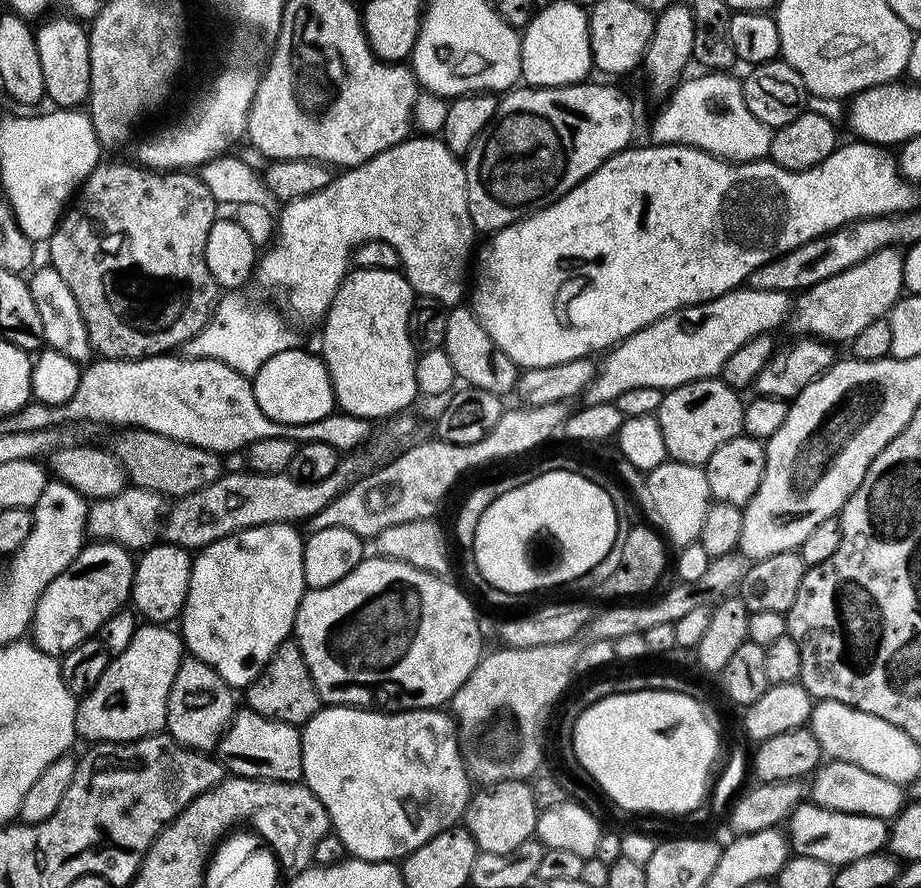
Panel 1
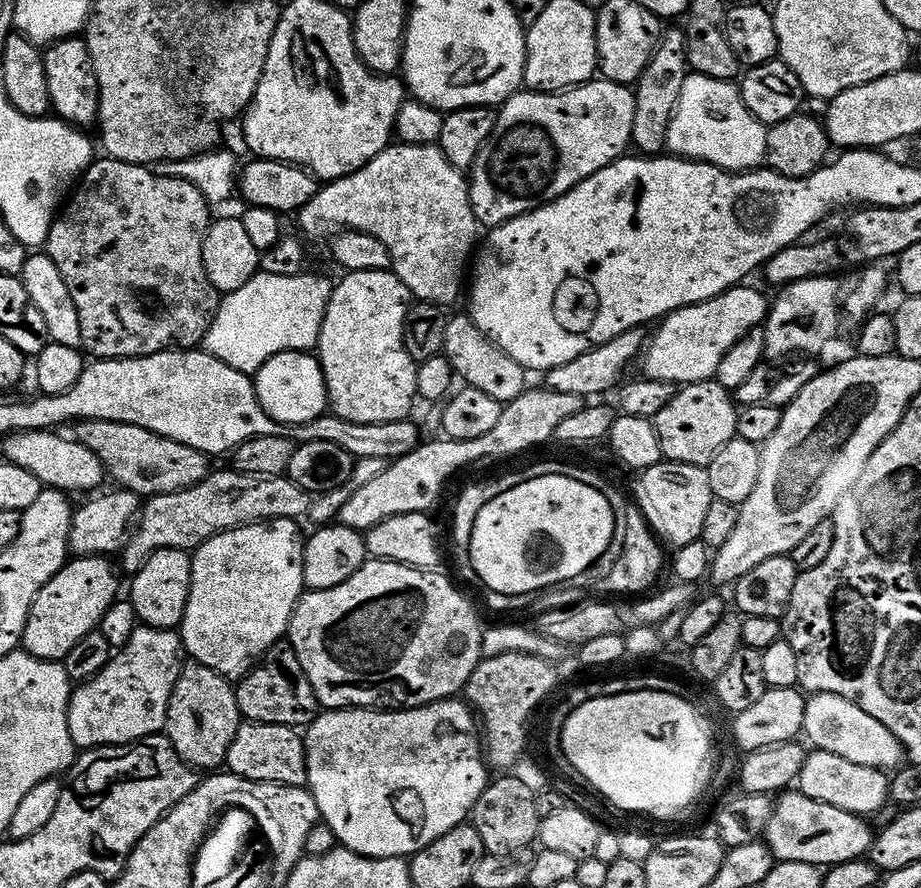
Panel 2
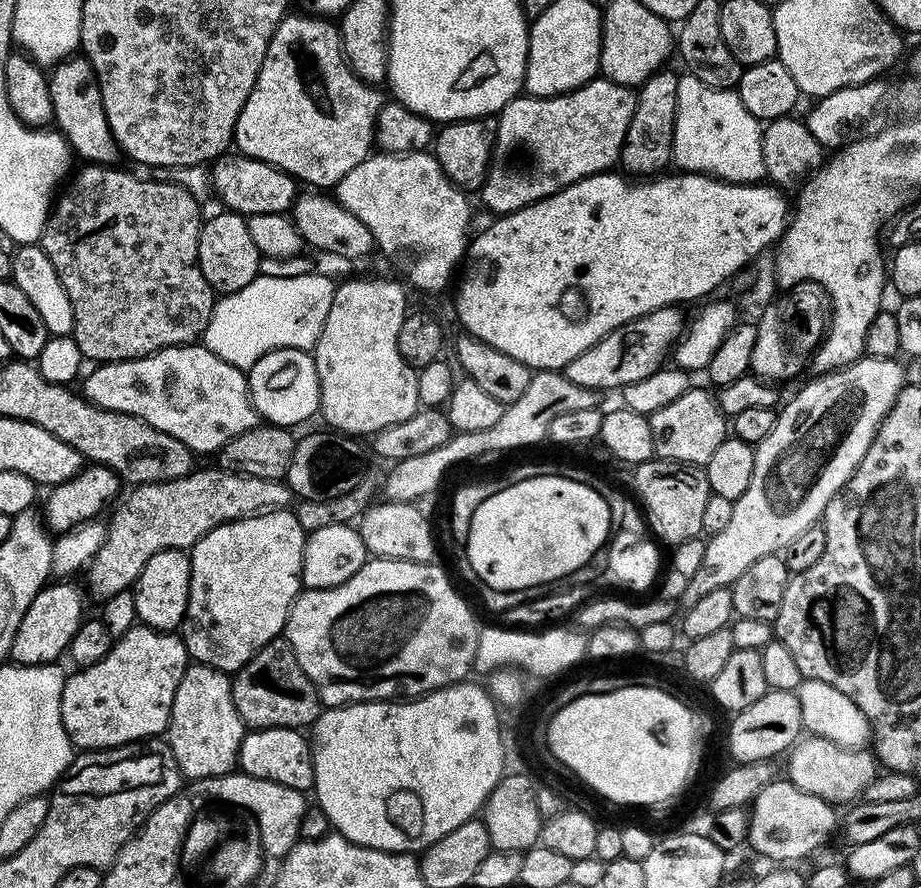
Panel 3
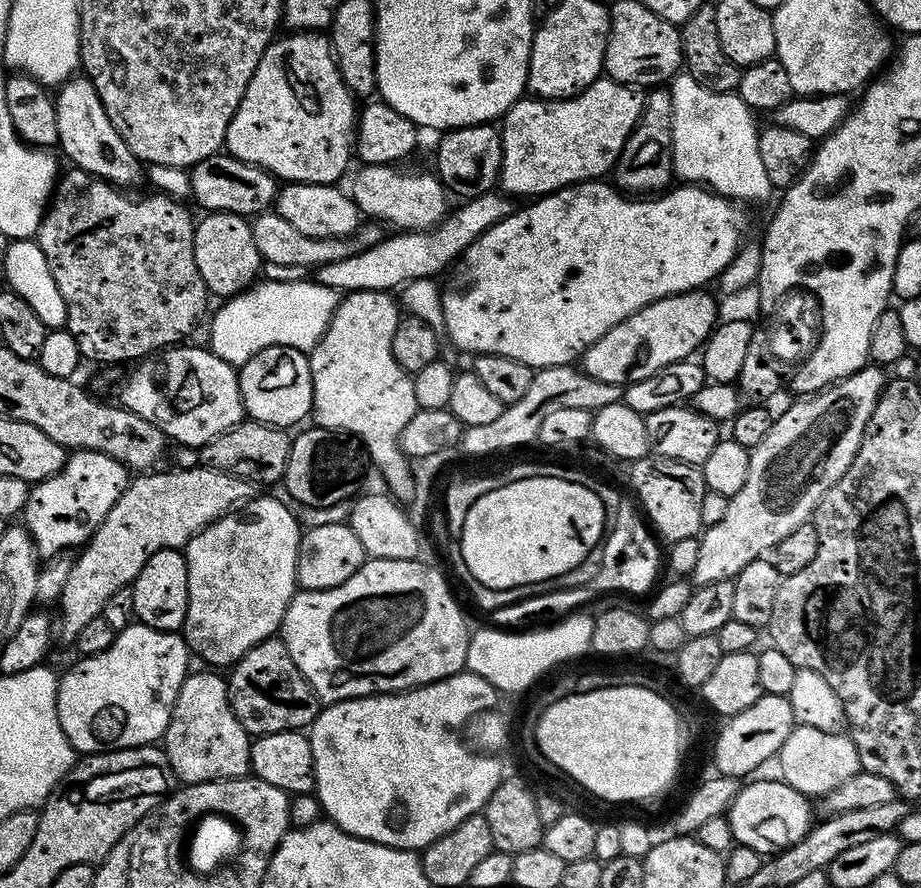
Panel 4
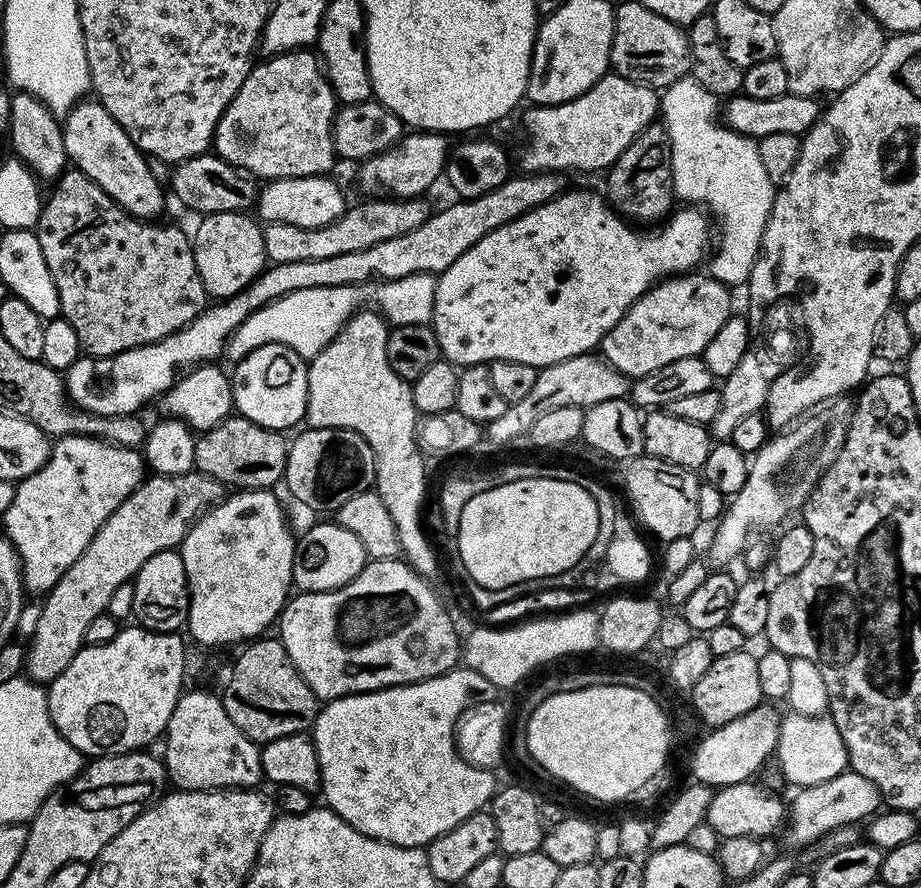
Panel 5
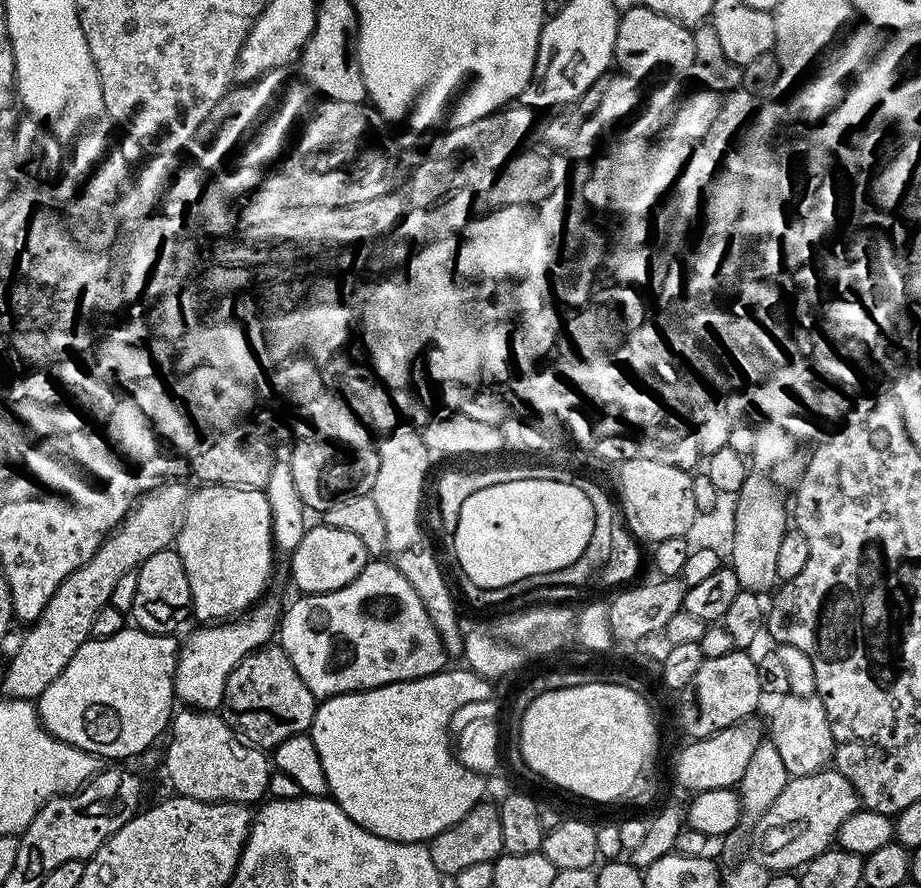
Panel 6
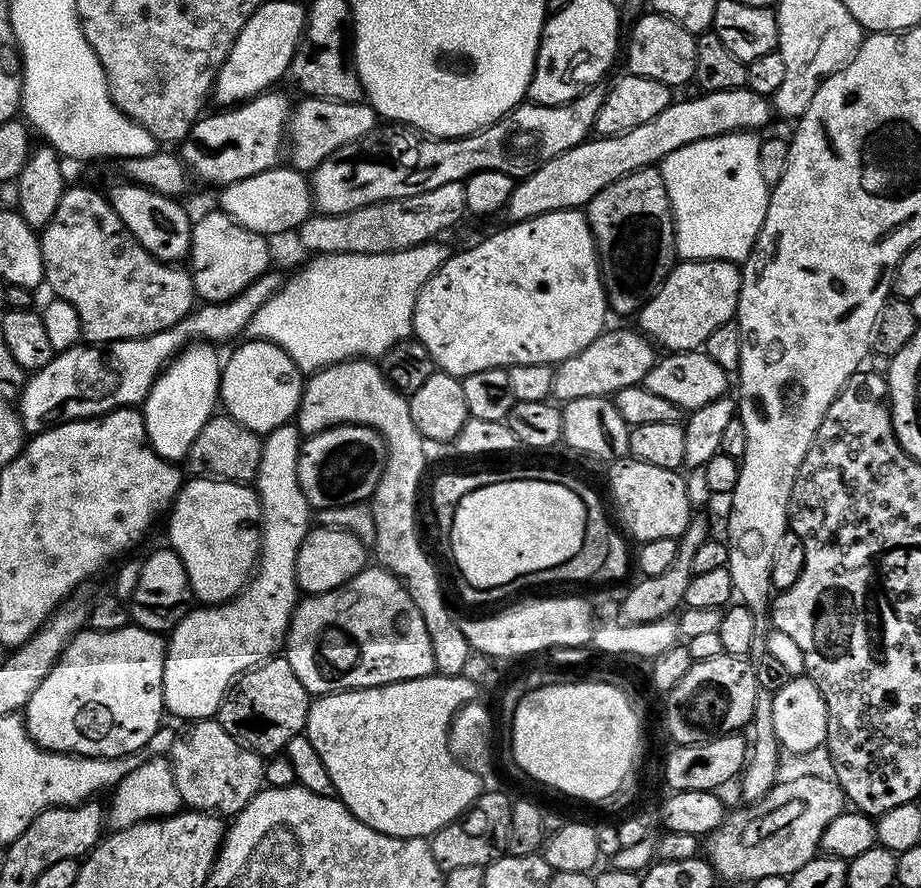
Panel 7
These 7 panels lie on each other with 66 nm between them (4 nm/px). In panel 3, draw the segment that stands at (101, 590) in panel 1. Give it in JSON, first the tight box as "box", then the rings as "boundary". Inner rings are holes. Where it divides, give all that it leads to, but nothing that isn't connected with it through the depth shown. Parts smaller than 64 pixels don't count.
{"box":[11,582,86,666],"boundary":[[[52,582],[41,588],[40,593],[30,602],[26,614],[22,614],[22,622],[18,622],[18,630],[14,634],[11,663],[38,666],[39,664],[55,664],[65,655],[74,638],[78,634],[80,624],[86,618],[84,612],[84,596],[86,592],[74,582]]]}

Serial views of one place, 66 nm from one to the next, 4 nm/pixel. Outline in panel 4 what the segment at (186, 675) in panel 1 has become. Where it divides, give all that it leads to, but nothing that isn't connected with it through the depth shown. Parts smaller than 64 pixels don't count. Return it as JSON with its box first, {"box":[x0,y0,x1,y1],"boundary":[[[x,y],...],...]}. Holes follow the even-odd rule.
{"box":[162,671,252,785],"boundary":[[[189,671],[162,737],[162,747],[172,767],[172,775],[181,785],[237,780],[249,775],[252,766],[252,740],[230,706],[227,679],[219,671],[204,671],[208,672]]]}

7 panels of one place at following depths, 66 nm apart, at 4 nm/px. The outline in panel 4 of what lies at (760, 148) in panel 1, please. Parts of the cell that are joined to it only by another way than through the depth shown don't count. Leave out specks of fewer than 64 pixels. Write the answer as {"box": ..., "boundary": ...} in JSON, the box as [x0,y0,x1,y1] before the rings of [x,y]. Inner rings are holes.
{"box":[671,74,774,200],"boundary":[[[680,74],[671,81],[672,93],[672,166],[681,181],[691,182],[696,186],[707,186],[719,196],[730,200],[764,200],[774,192],[770,178],[766,178],[766,169],[762,167],[762,157],[758,155],[757,117],[751,108],[746,107],[736,92],[715,92],[702,86],[693,76]]]}

